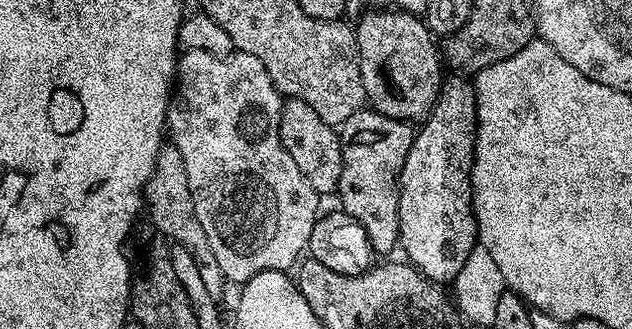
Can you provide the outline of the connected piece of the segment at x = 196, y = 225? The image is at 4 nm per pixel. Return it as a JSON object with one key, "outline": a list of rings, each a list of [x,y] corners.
{"outline":[[[163,142],[162,152],[158,154],[156,165],[152,169],[152,177],[146,183],[144,192],[144,207],[150,211],[150,219],[158,230],[159,236],[165,237],[171,244],[188,249],[192,261],[196,261],[200,277],[208,293],[221,300],[222,290],[228,287],[228,281],[216,261],[216,253],[212,253],[212,245],[208,236],[200,226],[200,217],[196,217],[196,205],[192,201],[192,189],[188,189],[188,172],[184,170],[184,157],[180,157],[180,149],[172,142]]]}

